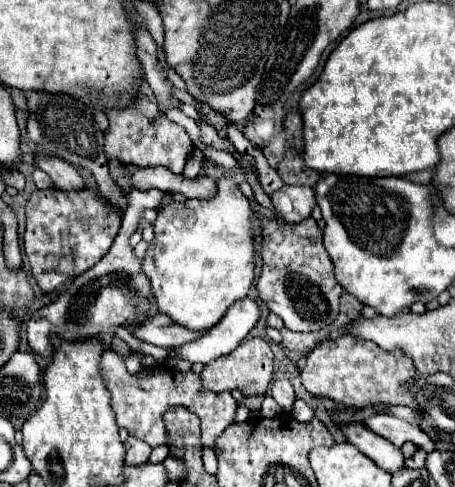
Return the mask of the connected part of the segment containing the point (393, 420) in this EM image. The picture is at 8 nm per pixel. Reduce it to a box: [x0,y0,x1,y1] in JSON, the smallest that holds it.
[365,415,437,451]

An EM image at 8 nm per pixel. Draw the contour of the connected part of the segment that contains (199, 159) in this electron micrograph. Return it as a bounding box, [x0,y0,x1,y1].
[183,149,203,179]

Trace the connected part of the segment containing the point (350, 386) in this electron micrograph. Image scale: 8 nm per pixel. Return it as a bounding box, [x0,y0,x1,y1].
[301,333,417,409]

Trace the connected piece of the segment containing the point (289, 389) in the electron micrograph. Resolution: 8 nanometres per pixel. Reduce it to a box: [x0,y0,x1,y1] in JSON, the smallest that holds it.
[271,379,295,411]

